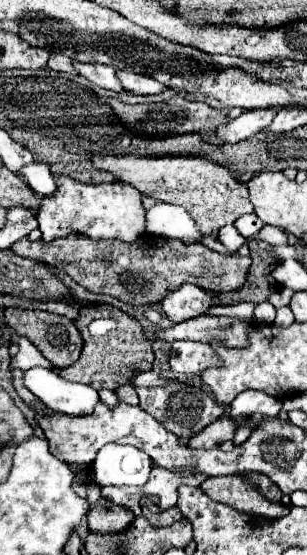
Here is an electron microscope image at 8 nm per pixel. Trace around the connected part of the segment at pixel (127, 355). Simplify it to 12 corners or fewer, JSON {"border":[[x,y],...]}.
{"border":[[112,305],[82,307],[86,343],[60,377],[116,391],[152,369],[140,323]]}

